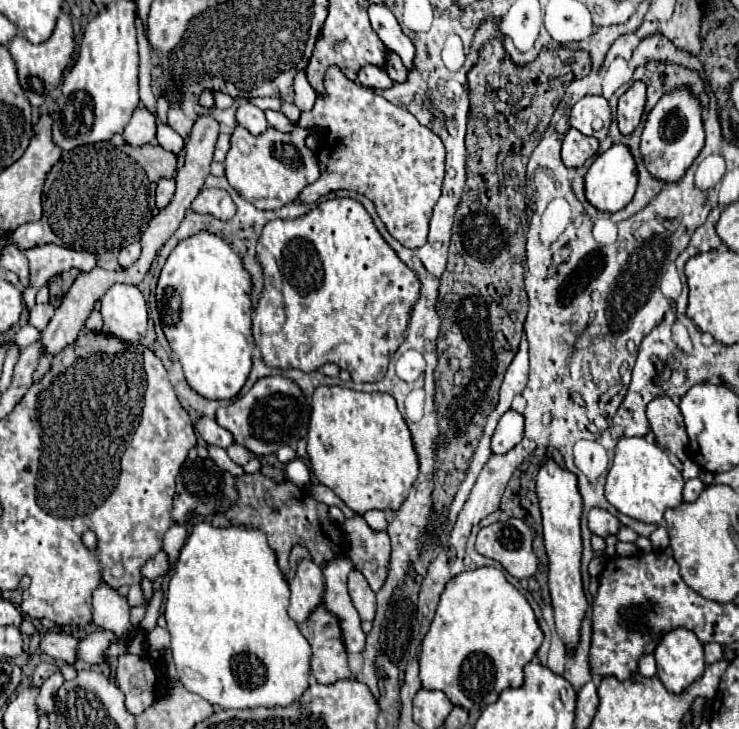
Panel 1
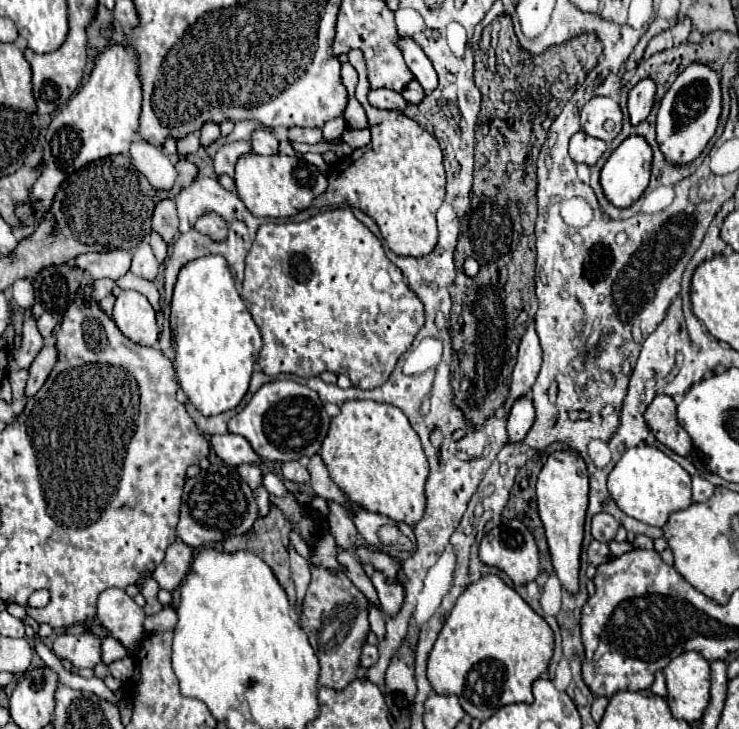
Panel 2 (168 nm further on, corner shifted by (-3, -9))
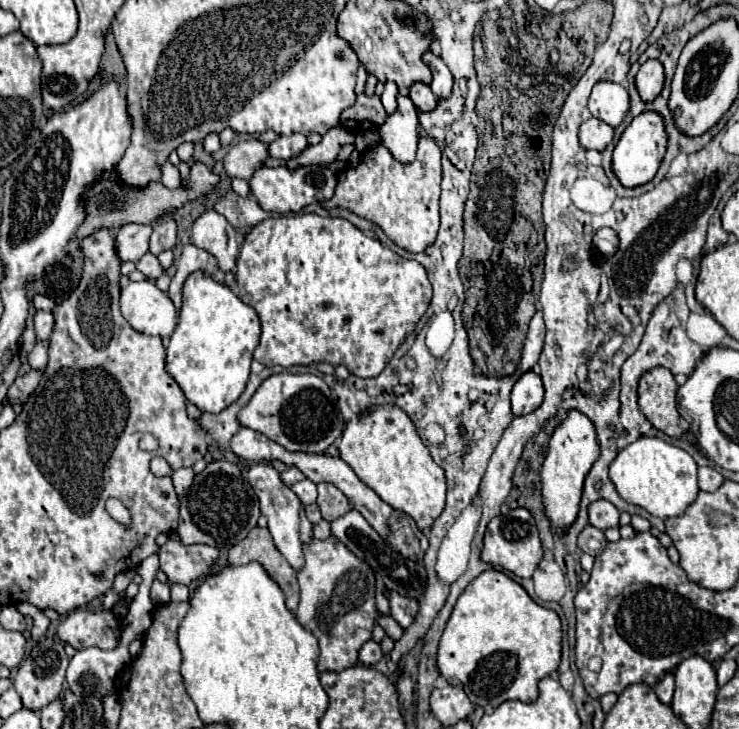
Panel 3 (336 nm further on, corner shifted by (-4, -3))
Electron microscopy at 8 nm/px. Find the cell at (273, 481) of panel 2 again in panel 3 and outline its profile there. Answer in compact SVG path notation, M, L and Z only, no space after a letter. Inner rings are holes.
M308 479L290 485L290 489L292 489L306 505L310 505L310 503L316 501L316 485L314 485L312 481L308 481Z

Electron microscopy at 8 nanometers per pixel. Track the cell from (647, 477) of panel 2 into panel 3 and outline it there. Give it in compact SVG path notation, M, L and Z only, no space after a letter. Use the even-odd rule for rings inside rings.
M642 435L638 441L626 445L612 461L610 479L624 501L646 509L654 517L668 519L682 515L682 511L696 499L700 491L696 469L698 465L684 449L678 449L658 437Z

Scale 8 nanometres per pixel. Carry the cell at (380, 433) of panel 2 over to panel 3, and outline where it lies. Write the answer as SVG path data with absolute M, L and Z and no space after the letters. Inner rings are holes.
M378 405L348 421L338 443L340 459L352 467L384 503L408 513L418 529L426 529L442 513L446 499L444 471L432 461L428 447L416 433L414 421L394 405Z

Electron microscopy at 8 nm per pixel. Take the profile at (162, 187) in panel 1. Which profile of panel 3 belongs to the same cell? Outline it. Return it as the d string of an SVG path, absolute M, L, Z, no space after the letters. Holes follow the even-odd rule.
M172 217L168 219L158 219L152 229L150 237L150 251L158 255L160 251L172 249L176 243L176 221Z

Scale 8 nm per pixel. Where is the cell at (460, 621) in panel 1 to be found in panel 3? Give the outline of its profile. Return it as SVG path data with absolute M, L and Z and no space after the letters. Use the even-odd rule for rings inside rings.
M488 569L458 597L438 647L438 669L450 685L464 685L474 705L498 707L508 699L534 701L538 681L560 665L560 617L536 605L508 575Z

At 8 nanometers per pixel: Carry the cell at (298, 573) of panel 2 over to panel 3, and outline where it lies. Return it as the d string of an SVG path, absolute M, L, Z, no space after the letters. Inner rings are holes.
M256 463L248 469L248 481L254 487L254 493L260 499L260 511L262 515L268 517L268 529L272 533L272 539L278 547L278 551L284 555L284 559L294 567L294 571L304 569L304 553L302 553L302 541L298 533L300 525L300 499L282 483L280 473L266 465L266 463Z

